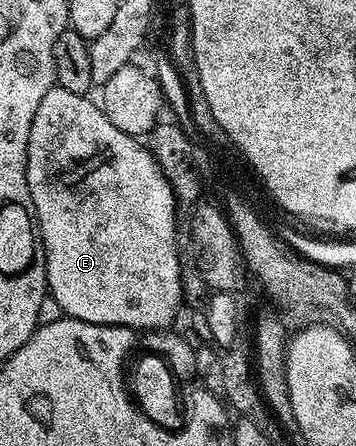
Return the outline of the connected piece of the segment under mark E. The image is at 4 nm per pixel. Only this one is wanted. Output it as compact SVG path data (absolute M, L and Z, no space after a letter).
M53 87L40 98L26 147L26 177L32 211L46 251L46 286L71 320L111 324L135 330L171 327L182 300L178 273L178 232L174 229L176 197L149 147L116 130L90 98Z

